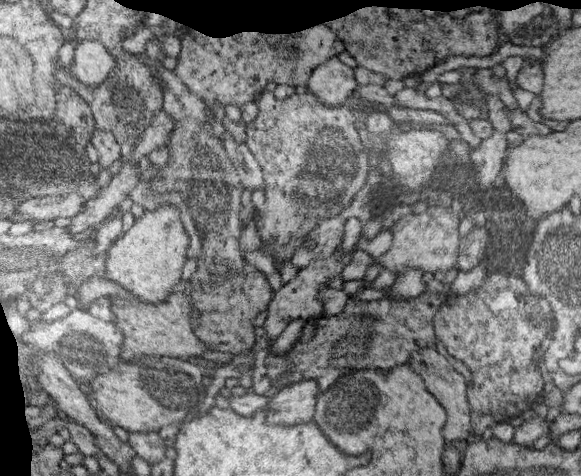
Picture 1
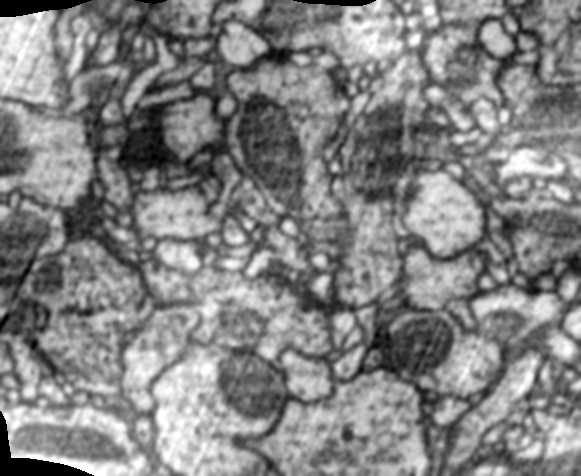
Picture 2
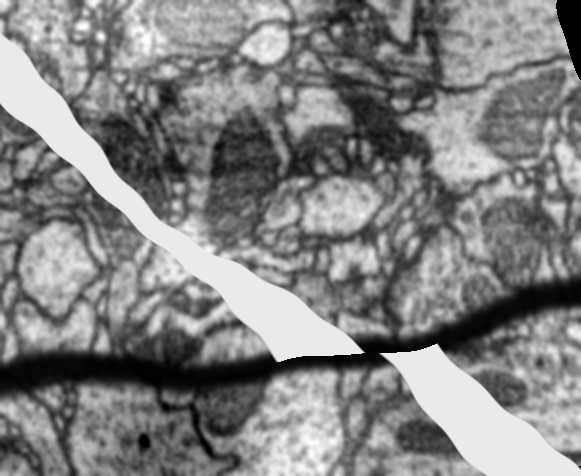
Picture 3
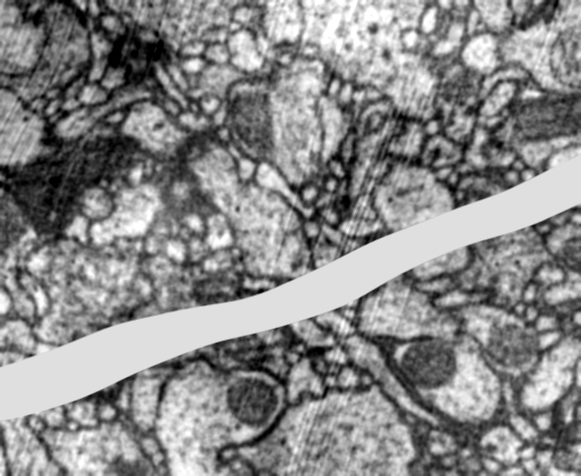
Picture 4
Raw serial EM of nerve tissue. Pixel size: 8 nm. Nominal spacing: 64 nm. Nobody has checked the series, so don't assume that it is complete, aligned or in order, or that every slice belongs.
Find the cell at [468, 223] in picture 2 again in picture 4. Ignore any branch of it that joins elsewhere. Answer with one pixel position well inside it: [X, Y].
[417, 210]

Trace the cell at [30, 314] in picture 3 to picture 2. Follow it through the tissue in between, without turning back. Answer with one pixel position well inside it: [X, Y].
[430, 284]

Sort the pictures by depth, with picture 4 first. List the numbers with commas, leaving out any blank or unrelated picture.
4, 1, 2, 3

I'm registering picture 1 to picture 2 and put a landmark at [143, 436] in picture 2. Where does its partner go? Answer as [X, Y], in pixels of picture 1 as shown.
[450, 466]

